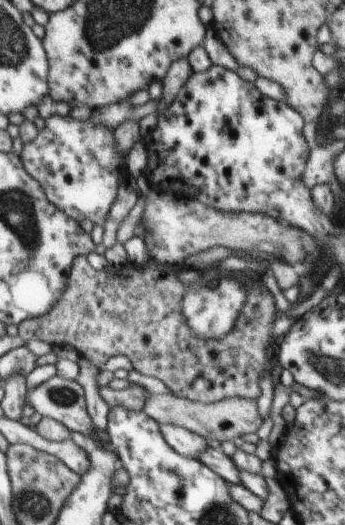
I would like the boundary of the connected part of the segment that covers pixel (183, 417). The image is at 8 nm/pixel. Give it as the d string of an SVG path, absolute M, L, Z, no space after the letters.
M165 393L164 395L149 394L144 407L142 407L142 411L159 425L171 424L184 427L184 429L188 429L188 431L192 431L192 433L200 435L206 440L216 439L220 443L222 441L239 442L240 435L256 434L263 424L263 419L258 409L254 399L234 397L205 404L178 397L172 393Z

